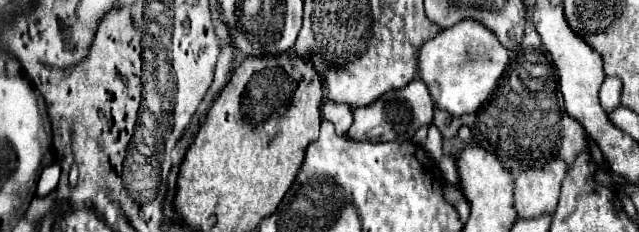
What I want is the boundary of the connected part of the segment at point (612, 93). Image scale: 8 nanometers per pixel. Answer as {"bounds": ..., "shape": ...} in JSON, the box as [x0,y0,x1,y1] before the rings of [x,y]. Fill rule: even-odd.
{"bounds":[599,76,622,114],"shape":[[[605,76],[599,91],[599,98],[607,114],[621,105],[621,93],[622,80],[618,76]]]}

